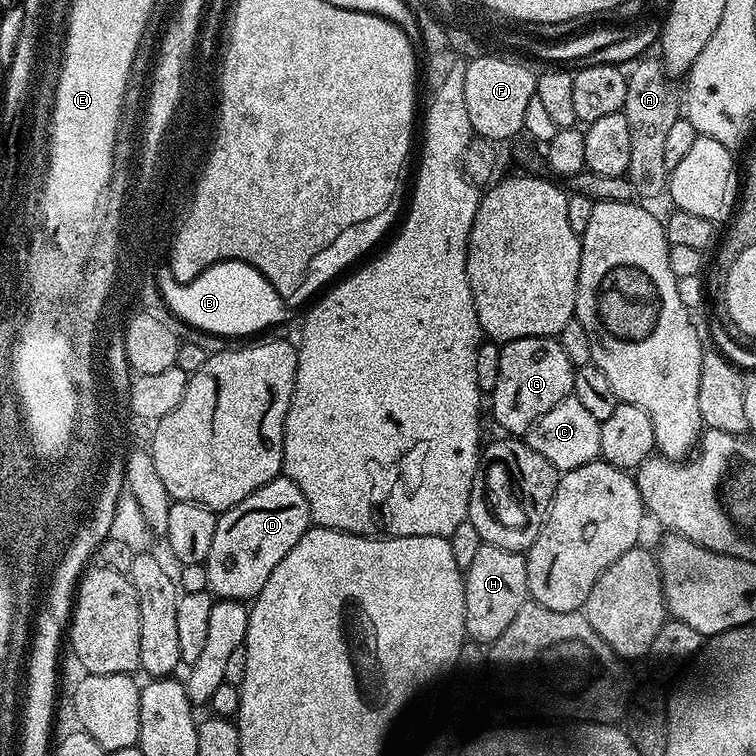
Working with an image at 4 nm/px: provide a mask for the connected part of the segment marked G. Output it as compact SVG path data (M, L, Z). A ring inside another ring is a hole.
M531 336L507 341L500 349L497 384L491 390L492 416L508 434L524 434L550 406L572 395L574 366L566 358L559 339Z

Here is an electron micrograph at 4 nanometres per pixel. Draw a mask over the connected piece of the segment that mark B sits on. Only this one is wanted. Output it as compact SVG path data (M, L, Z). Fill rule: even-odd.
M224 260L187 282L176 280L172 272L164 270L159 273L158 285L160 295L173 315L185 324L227 338L248 336L271 324L280 324L290 310L285 297L270 286L266 277L240 260Z

